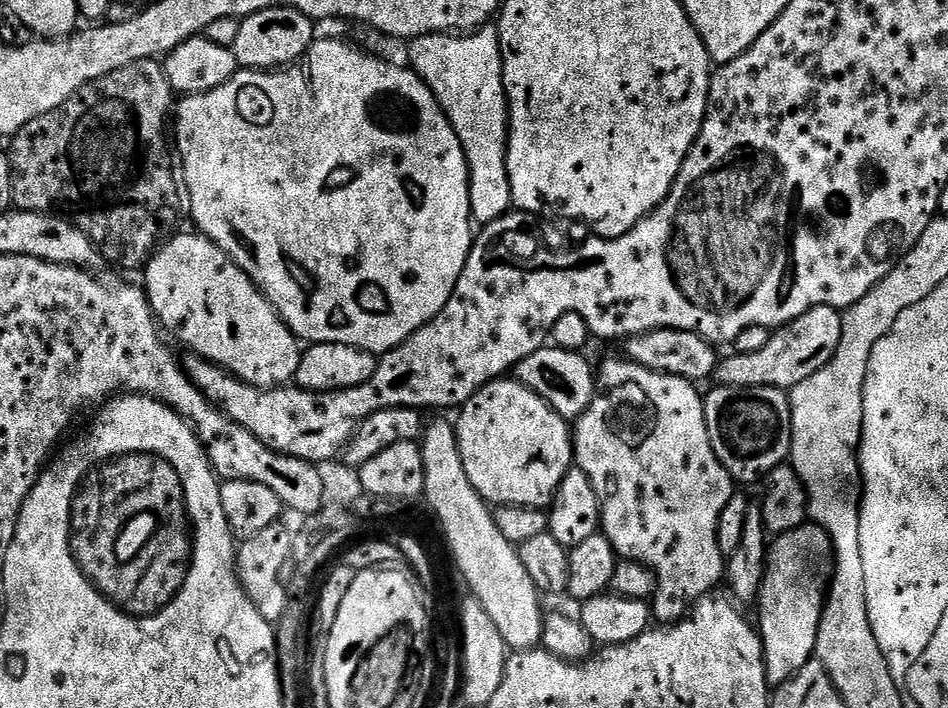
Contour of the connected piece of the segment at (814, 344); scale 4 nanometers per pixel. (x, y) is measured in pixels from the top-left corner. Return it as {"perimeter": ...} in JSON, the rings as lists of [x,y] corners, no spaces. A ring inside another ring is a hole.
{"perimeter":[[[814,306],[769,335],[762,350],[750,354],[736,352],[729,360],[717,363],[714,380],[726,388],[782,388],[791,390],[798,382],[806,382],[810,374],[818,374],[834,358],[842,339],[843,315],[841,309]]]}

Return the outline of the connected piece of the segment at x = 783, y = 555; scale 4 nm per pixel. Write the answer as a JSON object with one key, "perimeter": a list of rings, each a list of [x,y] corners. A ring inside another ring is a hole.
{"perimeter":[[[805,522],[802,526],[798,526],[789,532],[781,532],[771,541],[768,550],[768,560],[764,564],[764,581],[760,587],[758,597],[758,605],[760,604],[760,624],[758,620],[758,631],[760,641],[764,643],[764,665],[766,666],[766,674],[768,675],[769,685],[779,686],[788,681],[794,674],[798,674],[798,670],[802,670],[802,666],[809,664],[816,654],[816,639],[818,638],[818,630],[820,629],[820,617],[824,613],[826,597],[829,594],[829,587],[833,580],[833,572],[836,569],[836,551],[833,548],[832,537],[828,535],[828,531],[816,522]]]}

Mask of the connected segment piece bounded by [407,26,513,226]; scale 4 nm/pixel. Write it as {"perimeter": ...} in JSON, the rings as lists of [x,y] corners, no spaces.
{"perimeter":[[[485,26],[467,34],[419,36],[407,45],[408,60],[417,76],[434,94],[445,118],[454,126],[468,159],[470,174],[470,206],[477,225],[492,224],[508,215],[513,207],[508,177],[508,95],[504,89],[504,59],[500,53],[500,33]]]}

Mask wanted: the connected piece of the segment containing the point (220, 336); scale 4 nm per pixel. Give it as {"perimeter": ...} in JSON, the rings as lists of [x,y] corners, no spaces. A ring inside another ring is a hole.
{"perimeter":[[[195,231],[173,235],[160,245],[143,273],[143,287],[159,327],[188,347],[189,353],[220,365],[255,388],[278,388],[295,381],[302,355],[301,341],[284,324],[256,283],[213,240]]]}

